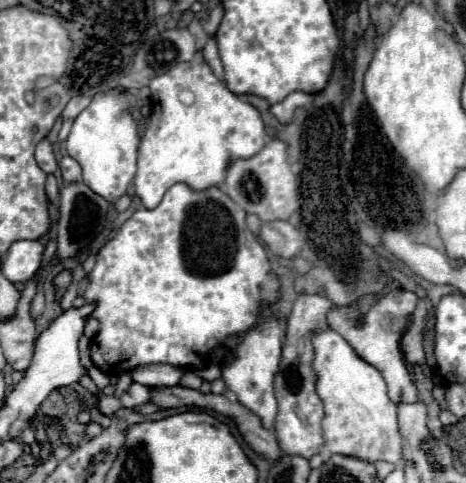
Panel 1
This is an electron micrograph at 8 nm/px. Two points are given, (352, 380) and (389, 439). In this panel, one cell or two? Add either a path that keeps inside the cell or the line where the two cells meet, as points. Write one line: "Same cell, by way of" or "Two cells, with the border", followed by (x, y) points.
Same cell, by way of (366, 403)

